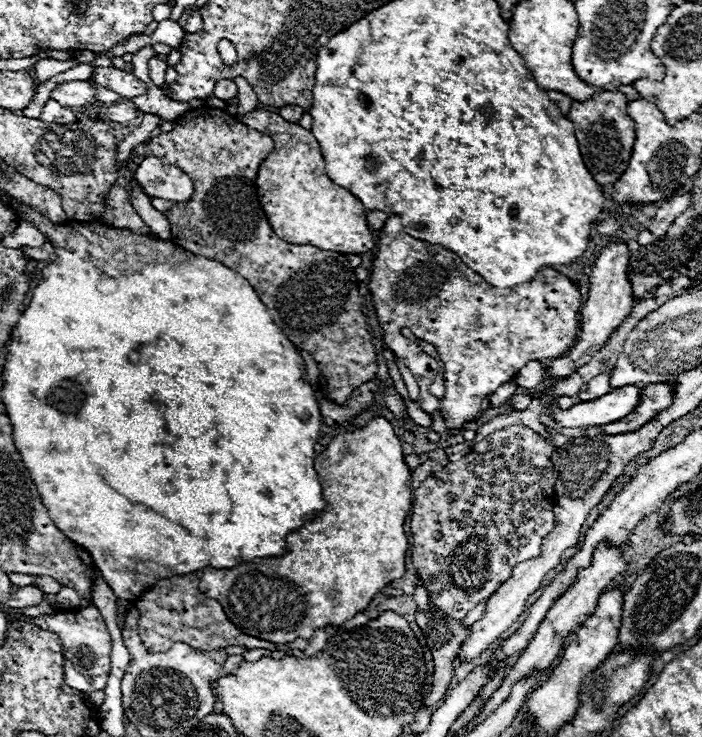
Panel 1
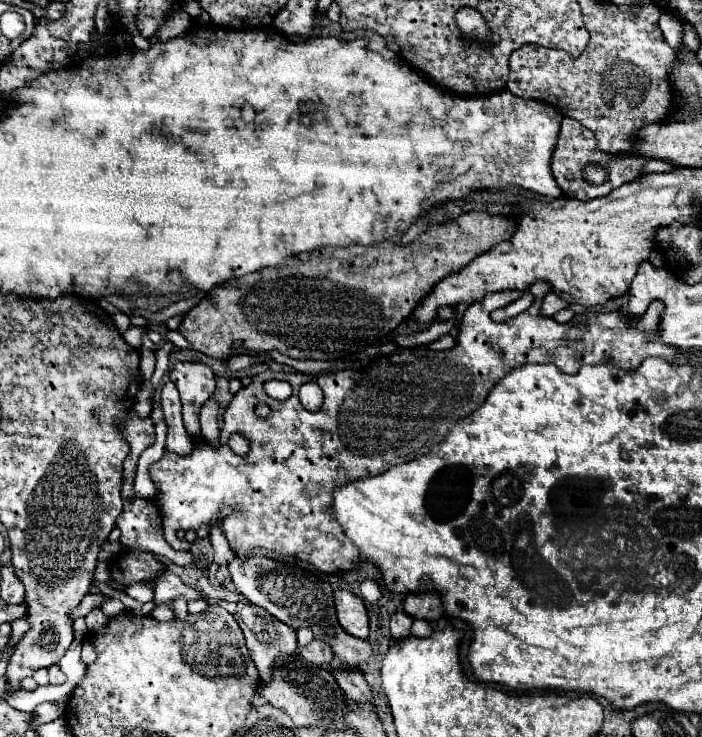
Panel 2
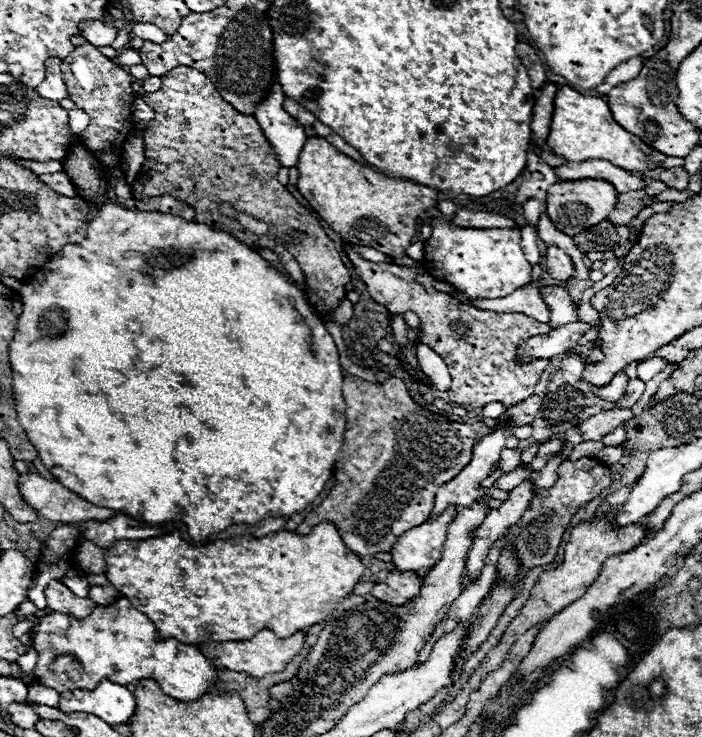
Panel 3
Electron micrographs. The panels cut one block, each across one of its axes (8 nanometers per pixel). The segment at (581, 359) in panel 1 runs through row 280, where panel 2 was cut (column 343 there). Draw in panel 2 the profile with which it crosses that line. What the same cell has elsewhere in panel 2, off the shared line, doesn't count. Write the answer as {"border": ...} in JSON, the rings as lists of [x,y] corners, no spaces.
{"border":[[[338,590],[334,592],[334,604],[340,626],[356,638],[368,638],[368,614],[362,598],[346,590]]]}

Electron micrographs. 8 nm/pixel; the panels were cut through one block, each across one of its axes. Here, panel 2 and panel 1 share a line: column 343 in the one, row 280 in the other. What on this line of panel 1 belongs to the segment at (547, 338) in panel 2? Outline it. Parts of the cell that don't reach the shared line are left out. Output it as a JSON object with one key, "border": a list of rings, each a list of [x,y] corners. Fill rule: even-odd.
{"border":[[[390,216],[380,232],[378,252],[370,276],[370,294],[384,340],[418,380],[422,410],[426,414],[440,410],[446,420],[446,428],[462,428],[472,422],[480,414],[484,396],[496,392],[500,384],[510,382],[530,360],[542,362],[546,358],[558,358],[574,346],[580,330],[578,312],[584,302],[574,282],[558,270],[542,268],[530,282],[502,292],[492,288],[492,284],[488,284],[480,274],[472,272],[448,248],[408,236],[400,216]],[[426,346],[436,350],[436,354],[428,354]],[[436,376],[442,376],[444,382],[446,392],[442,398],[430,394],[430,386]]]}

